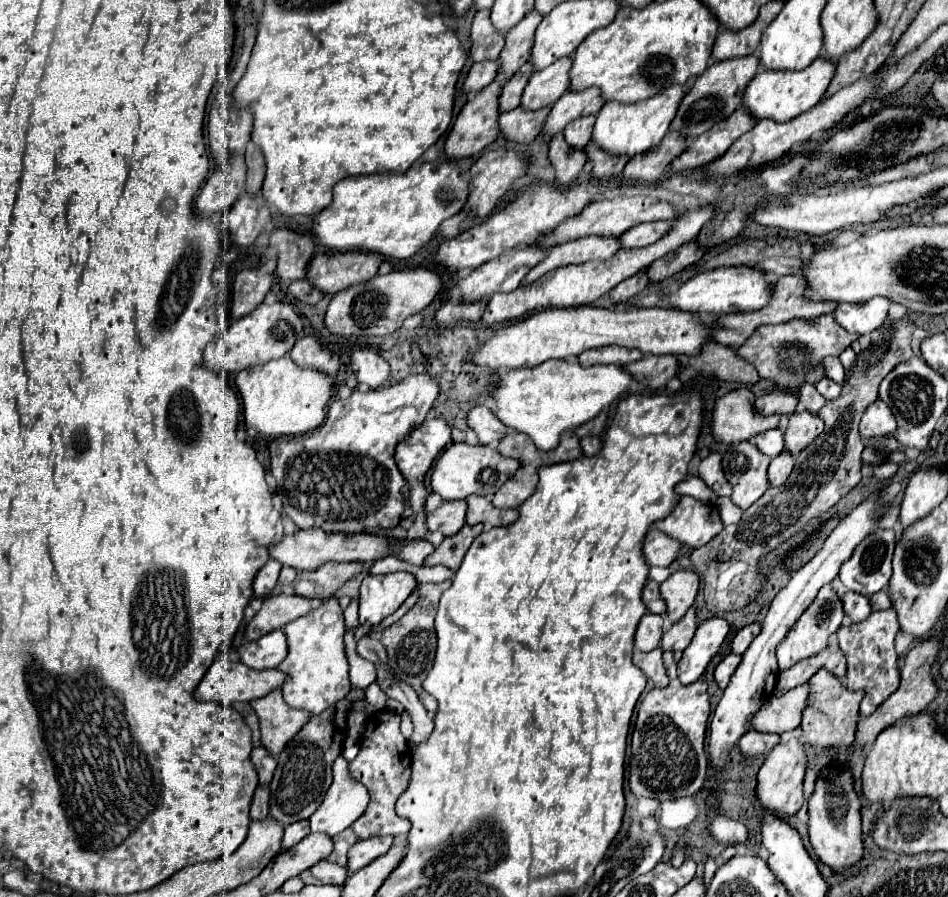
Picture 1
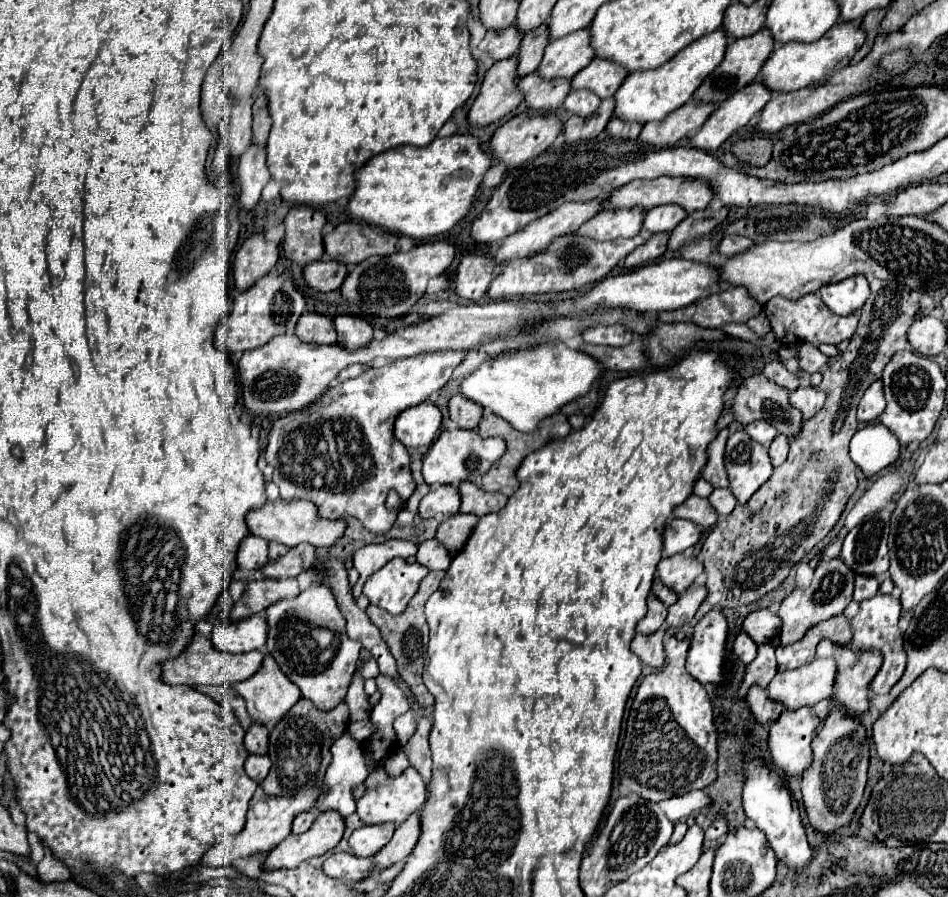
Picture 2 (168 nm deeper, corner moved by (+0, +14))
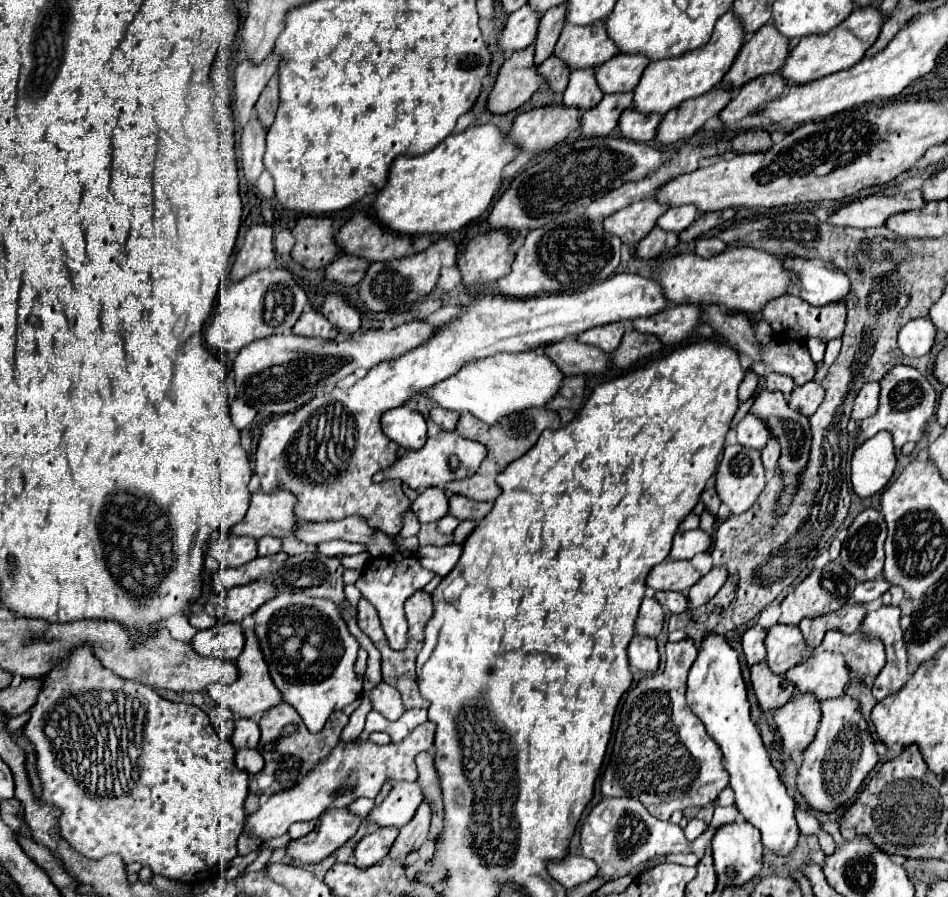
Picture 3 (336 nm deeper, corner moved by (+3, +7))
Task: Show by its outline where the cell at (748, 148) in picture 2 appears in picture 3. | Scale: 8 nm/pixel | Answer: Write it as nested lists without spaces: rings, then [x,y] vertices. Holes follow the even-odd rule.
[[[749,129],[749,131],[743,131],[743,133],[735,135],[731,143],[733,143],[733,151],[735,151],[737,155],[741,155],[741,153],[767,151],[767,149],[773,145],[769,133],[763,131],[763,129]]]

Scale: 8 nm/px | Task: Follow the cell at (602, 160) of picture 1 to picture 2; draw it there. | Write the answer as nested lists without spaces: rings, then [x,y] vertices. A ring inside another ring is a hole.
[[[612,118],[606,126],[606,132],[614,140],[636,140],[642,130],[642,124],[638,122],[622,122],[618,118]]]

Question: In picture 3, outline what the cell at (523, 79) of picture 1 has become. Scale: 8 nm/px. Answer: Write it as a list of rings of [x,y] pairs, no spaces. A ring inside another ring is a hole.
[[[561,3],[559,7],[551,7],[543,19],[541,19],[541,25],[539,25],[539,33],[537,33],[537,39],[535,39],[535,63],[541,65],[547,57],[553,55],[553,49],[555,49],[555,43],[559,39],[559,33],[565,25],[565,19],[567,19],[567,3]]]

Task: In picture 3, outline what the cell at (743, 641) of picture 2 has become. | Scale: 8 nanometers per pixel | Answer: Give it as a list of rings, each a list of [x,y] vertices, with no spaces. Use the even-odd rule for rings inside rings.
[[[755,625],[751,629],[745,631],[743,635],[743,651],[747,657],[747,665],[755,665],[759,661],[765,659],[765,637],[767,637],[767,629],[761,625]]]

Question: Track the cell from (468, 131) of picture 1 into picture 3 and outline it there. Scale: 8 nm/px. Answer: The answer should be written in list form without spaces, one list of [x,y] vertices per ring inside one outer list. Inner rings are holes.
[[[529,45],[523,51],[515,51],[501,67],[495,87],[489,95],[487,109],[491,113],[509,113],[519,109],[531,99],[531,95],[543,83],[543,77],[537,73],[533,59],[535,45]]]

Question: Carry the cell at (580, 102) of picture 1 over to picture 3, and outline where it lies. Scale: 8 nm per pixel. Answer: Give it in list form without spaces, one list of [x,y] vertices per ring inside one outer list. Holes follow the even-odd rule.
[[[615,55],[601,67],[597,67],[597,83],[603,93],[625,93],[633,91],[643,75],[643,69],[649,65],[643,55]]]

